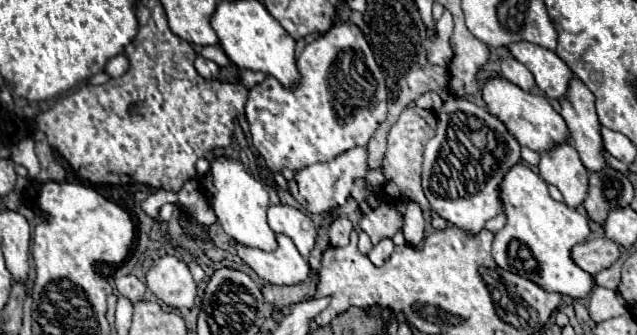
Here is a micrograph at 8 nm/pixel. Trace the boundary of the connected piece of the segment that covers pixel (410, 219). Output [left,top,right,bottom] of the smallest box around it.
[402,203,425,247]

